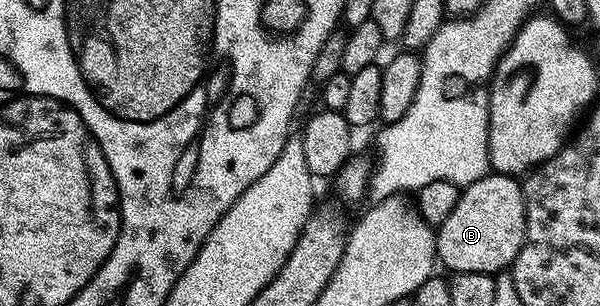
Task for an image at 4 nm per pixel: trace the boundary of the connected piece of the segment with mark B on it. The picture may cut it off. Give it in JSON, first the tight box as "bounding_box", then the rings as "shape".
{"bounding_box":[435,173,525,276],"shape":[[[496,173],[487,174],[479,181],[470,183],[468,187],[462,190],[459,201],[455,205],[455,210],[447,216],[447,221],[443,221],[441,227],[436,228],[435,234],[437,237],[437,258],[440,266],[450,267],[450,272],[456,273],[462,271],[463,273],[483,273],[484,275],[496,276],[498,273],[512,268],[513,262],[517,260],[519,249],[525,243],[525,192],[522,184],[512,175],[499,175]]]}

